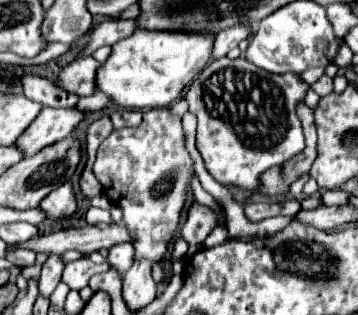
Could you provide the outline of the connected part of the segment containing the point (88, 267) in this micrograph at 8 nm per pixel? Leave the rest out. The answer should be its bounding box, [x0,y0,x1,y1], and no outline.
[62,258,110,290]

